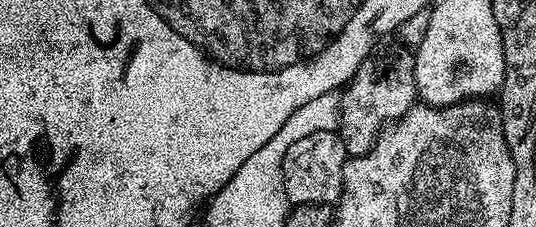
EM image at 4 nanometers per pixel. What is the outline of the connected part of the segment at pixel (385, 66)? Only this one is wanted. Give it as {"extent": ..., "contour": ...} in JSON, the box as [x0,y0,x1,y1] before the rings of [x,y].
{"extent":[339,50,418,157],"contour":[[[409,50],[401,51],[405,52],[389,52],[386,56],[374,54],[368,60],[364,60],[353,79],[340,93],[339,135],[345,147],[346,157],[367,154],[371,146],[375,146],[383,129],[418,103],[414,53]]]}

